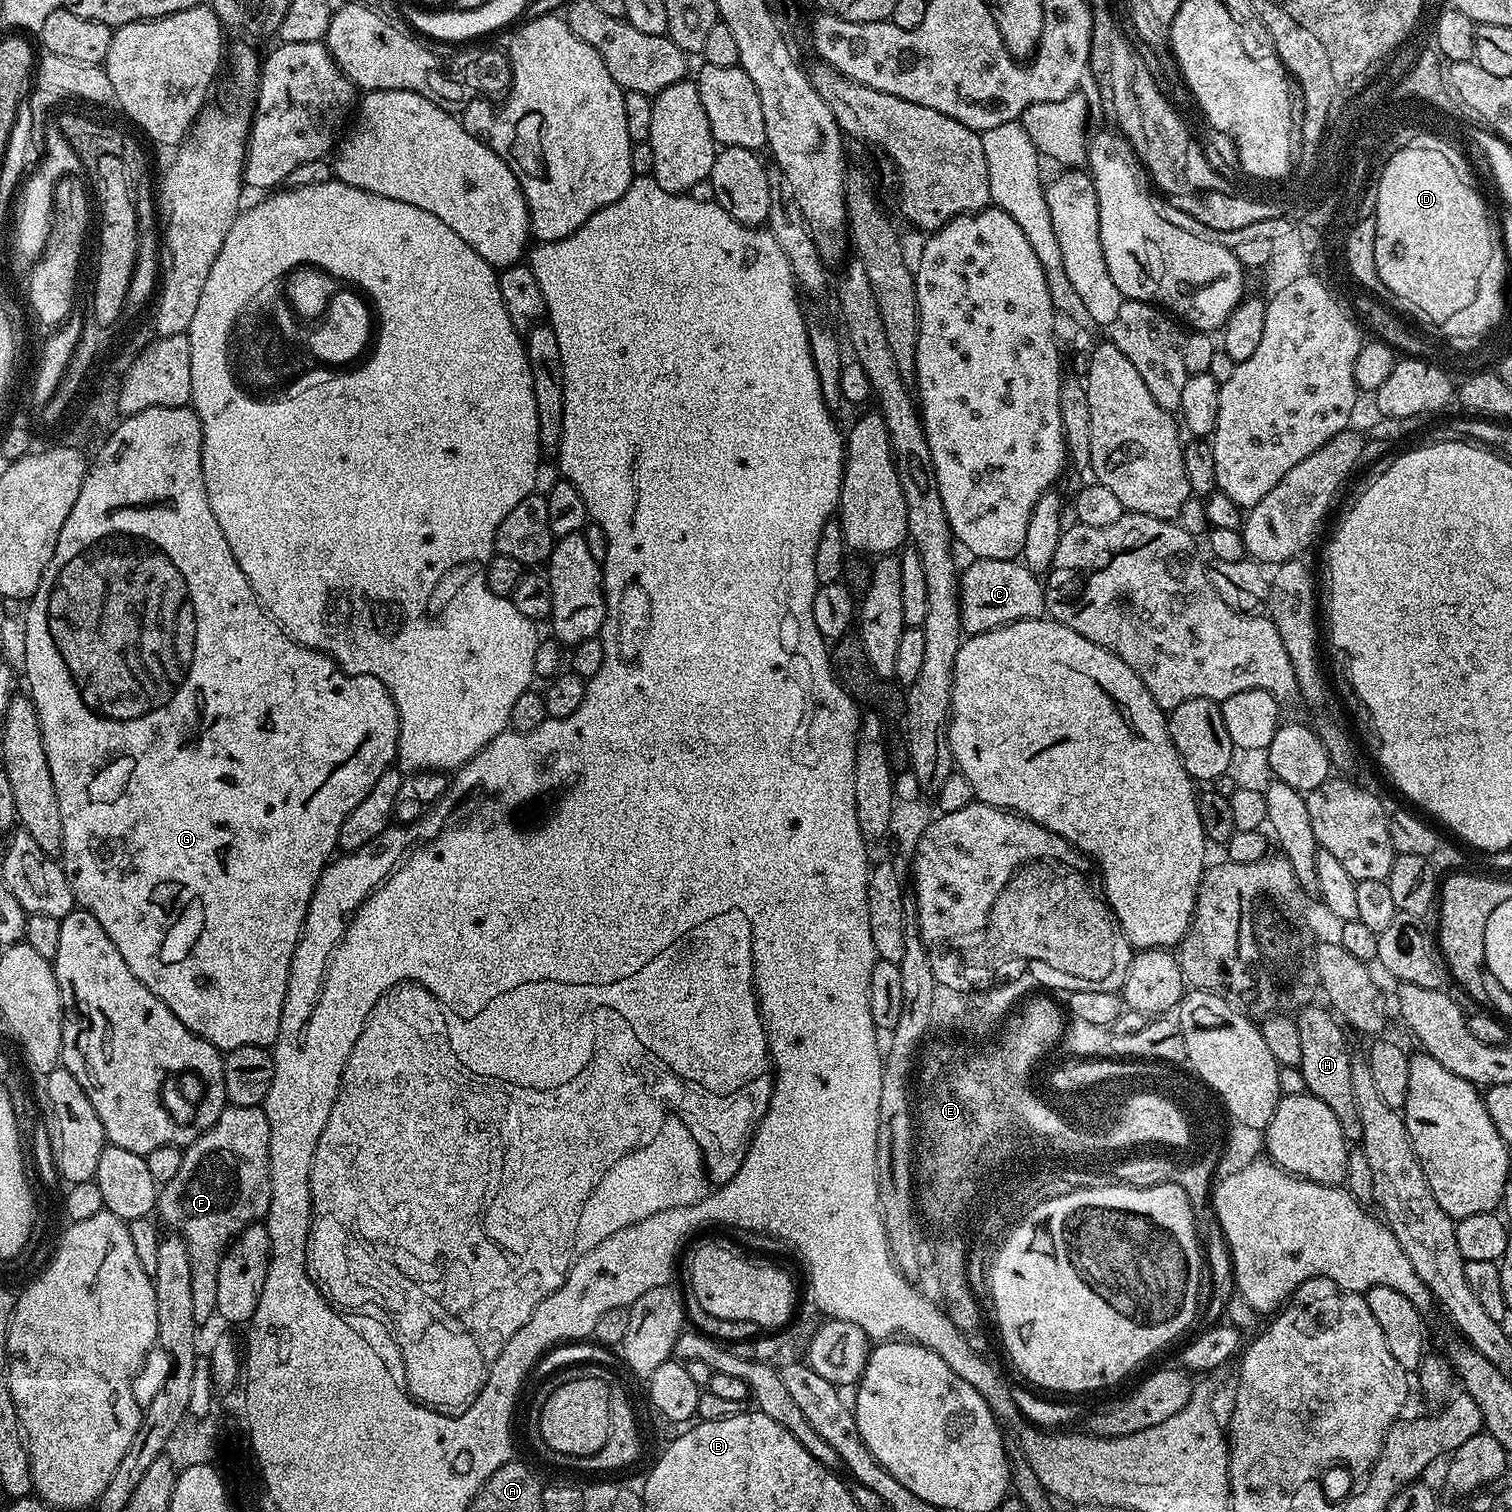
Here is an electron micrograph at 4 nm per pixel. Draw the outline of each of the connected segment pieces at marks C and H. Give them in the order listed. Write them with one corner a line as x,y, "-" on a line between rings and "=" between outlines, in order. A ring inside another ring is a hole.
1019,559
971,561
968,569
958,576
960,594
960,626
968,636
988,632
1001,624
1013,624
1016,620
1034,620
1046,612
1044,584
1041,577
=
1316,1007
1301,1008
1294,1016
1298,1034
1302,1038
1302,1058
1298,1067
1302,1070
1302,1078
1306,1078
1308,1092
1326,1102
1330,1110
1334,1110
1344,1137
1350,1142
1359,1142
1362,1138
1362,1122
1358,1118
1358,1106
1354,1102
1354,1082
1350,1078
1354,1053
1348,1049
1348,1040
1344,1037
1345,1029
1341,1021
1327,1007

